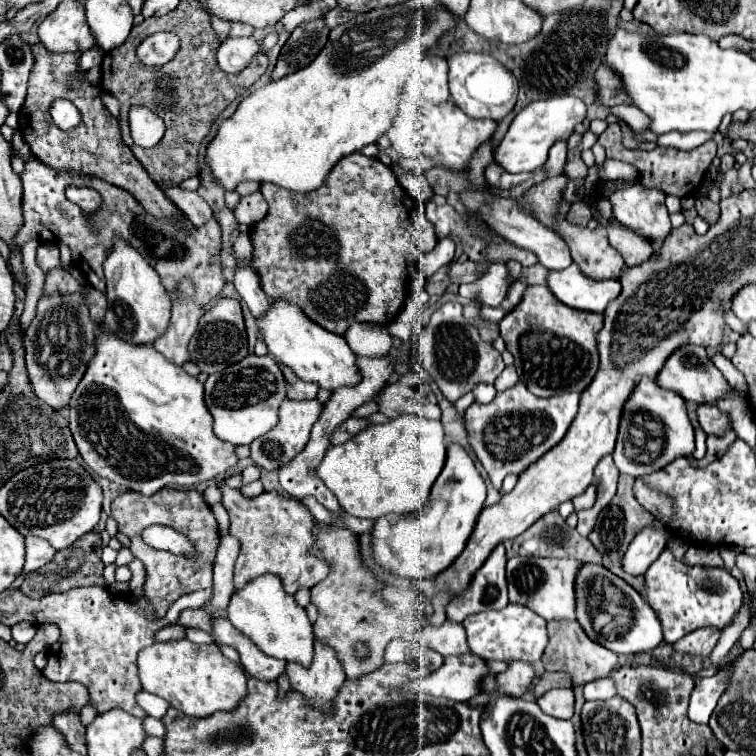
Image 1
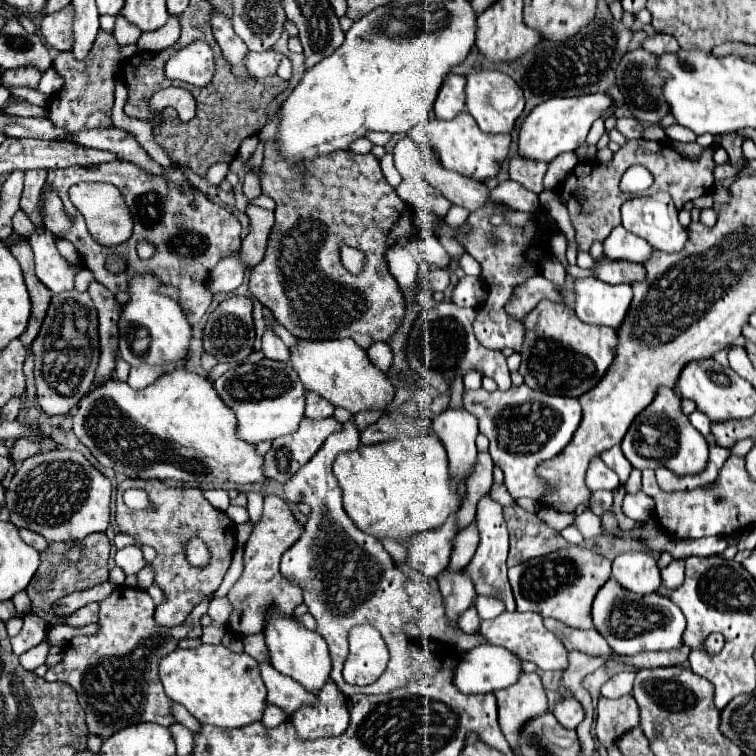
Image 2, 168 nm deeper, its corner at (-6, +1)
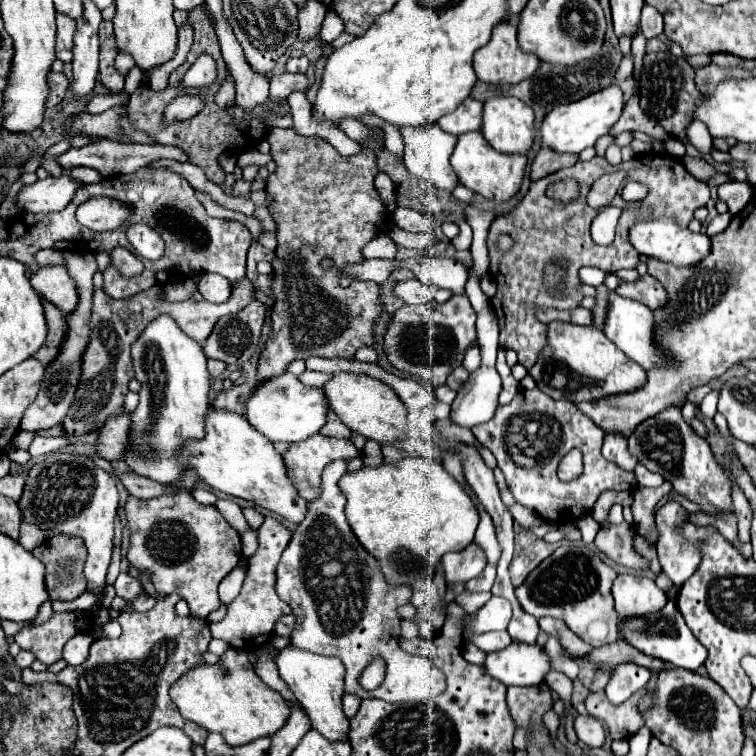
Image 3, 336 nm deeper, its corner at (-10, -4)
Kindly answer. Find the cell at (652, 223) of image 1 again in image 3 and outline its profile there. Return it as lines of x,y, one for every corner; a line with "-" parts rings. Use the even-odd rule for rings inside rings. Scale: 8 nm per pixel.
660,216
660,218
636,222
630,228
630,244
644,256
654,256
658,260
678,264
678,266
698,264
702,258
706,258
710,254
710,240
706,234
690,232
688,228
678,226
678,222
672,220
670,216

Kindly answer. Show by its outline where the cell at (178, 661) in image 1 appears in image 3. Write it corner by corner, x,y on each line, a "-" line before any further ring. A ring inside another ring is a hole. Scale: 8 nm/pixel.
228,648
218,664
204,662
190,668
190,672
180,676
170,688
170,698
186,720
200,724
208,732
222,734
230,746
242,746
268,734
272,736
290,714
284,698
262,684
252,668
248,652
236,648

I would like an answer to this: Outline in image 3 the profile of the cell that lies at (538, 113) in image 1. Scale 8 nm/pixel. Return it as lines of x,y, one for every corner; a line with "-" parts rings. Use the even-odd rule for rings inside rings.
618,86
604,88
594,96
586,96
570,104
560,104
554,108
554,112
548,112
542,120
542,126
540,126
542,146
558,154
580,154
584,148
594,146
594,142
600,136
608,134
610,126
618,122
622,108
624,108
624,100
622,100
622,90

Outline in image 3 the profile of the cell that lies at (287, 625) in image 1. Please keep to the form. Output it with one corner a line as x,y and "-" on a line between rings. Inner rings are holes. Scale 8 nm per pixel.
288,646
278,652
276,666
280,670
282,680
290,686
296,700
304,706
306,714
310,716
312,726
322,732
322,736
336,740
348,736
348,718
342,712
342,688
344,688
344,668
342,660
334,656
318,656
314,652

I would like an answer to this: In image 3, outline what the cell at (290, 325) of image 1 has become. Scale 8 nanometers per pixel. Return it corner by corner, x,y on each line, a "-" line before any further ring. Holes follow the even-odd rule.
334,372
334,376
322,386
326,402
330,410
338,414
338,418
354,432
372,438
380,444
390,444
394,440
402,440
406,434
406,406
398,398
398,394
382,380
372,378
368,374
356,372

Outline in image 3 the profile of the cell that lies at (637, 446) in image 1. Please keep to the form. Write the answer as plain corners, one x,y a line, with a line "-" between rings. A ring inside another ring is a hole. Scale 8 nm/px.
666,408
664,412
644,420
628,438
628,450
650,472
658,472
664,480
672,482
674,490
688,500
702,504
706,514
722,516
732,510
730,480
712,456
710,444
700,438
690,424
684,422
680,408

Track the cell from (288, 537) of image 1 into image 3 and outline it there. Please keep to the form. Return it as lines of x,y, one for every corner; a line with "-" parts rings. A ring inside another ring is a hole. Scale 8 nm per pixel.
266,516
264,524
258,528
258,550
252,554
252,558
248,560
246,566
246,580
242,586
240,596
228,604
228,612
224,616
224,620
220,620
218,624
210,624
210,632
214,638
220,638
224,642
228,642
232,648
258,648
262,644
266,644
270,640
272,628
274,624
286,616
292,614
290,604
286,604
278,594
276,594
276,564
282,556
282,552
286,550
288,542
292,538
292,532
282,526
276,518

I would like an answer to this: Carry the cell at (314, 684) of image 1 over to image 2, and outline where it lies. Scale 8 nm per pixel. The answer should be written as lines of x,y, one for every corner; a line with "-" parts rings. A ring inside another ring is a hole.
332,681
326,683
318,693
318,703
314,707
302,707
292,717
296,735
302,741
312,741
318,737
342,735
348,727
346,697
336,689

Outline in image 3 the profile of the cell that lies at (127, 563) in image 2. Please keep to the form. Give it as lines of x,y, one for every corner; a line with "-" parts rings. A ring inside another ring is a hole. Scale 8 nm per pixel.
120,572
120,576
114,582
114,588
116,588
116,594
122,596
126,602
132,602
134,598
138,598
144,592
140,580
128,572

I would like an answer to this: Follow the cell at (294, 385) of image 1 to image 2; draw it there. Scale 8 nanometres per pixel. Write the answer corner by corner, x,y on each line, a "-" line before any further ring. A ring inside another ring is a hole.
306,393
306,415
310,419
326,419
334,415
334,407
314,393

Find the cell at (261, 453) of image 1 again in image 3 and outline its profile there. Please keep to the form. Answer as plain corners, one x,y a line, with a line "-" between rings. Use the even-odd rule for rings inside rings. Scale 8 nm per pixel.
314,434
302,442
290,444
290,448
282,454
288,478
292,486
304,500
314,500
318,496
320,474
326,464
336,458
354,458
358,454
352,440
332,438

